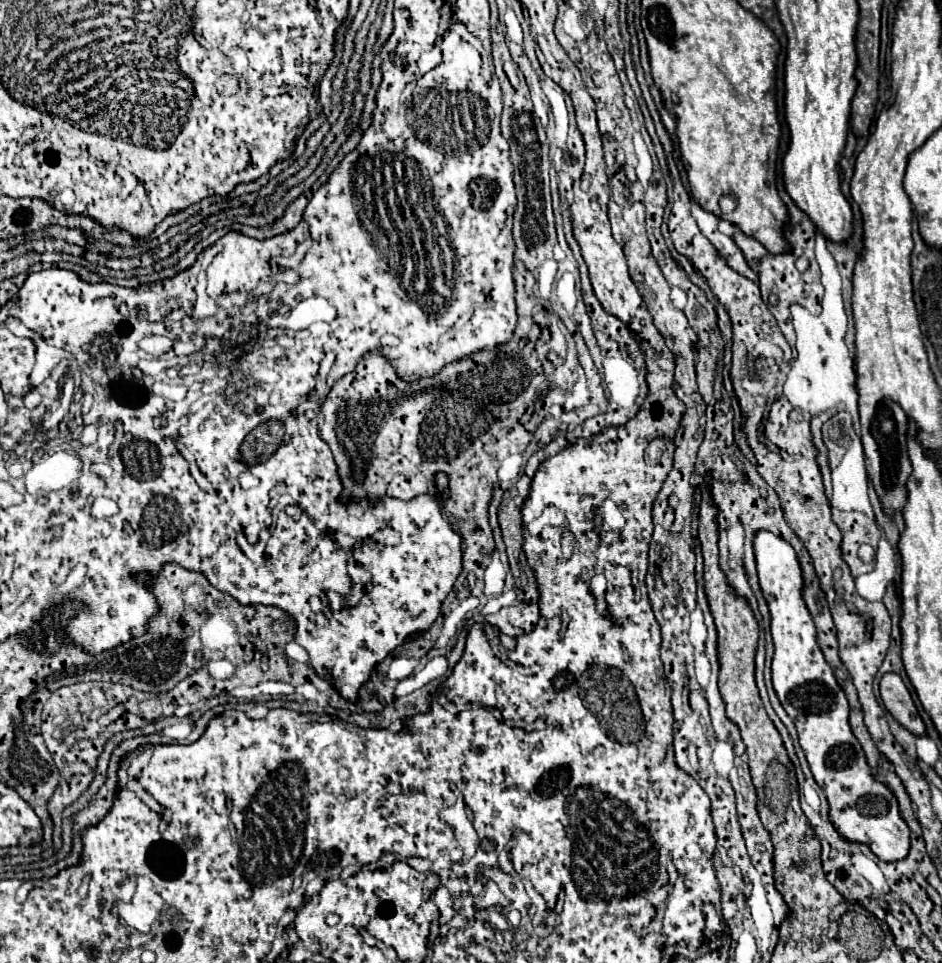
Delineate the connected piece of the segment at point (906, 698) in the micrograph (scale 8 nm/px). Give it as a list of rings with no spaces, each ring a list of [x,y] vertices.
[[[884,674],[880,680],[880,696],[886,710],[912,734],[924,734],[924,722],[912,702],[912,696],[898,674]]]

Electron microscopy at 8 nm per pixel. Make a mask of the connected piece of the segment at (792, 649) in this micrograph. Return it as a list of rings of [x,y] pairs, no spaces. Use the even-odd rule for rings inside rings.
[[[758,530],[758,534],[754,534],[754,556],[758,564],[760,588],[770,610],[770,632],[774,640],[772,684],[782,708],[796,724],[798,740],[814,780],[826,794],[830,822],[844,840],[868,846],[878,860],[902,860],[910,848],[910,830],[900,818],[894,794],[872,778],[864,752],[850,730],[848,700],[838,686],[832,668],[824,660],[824,654],[816,642],[814,622],[800,596],[802,570],[796,552],[776,534]]]

